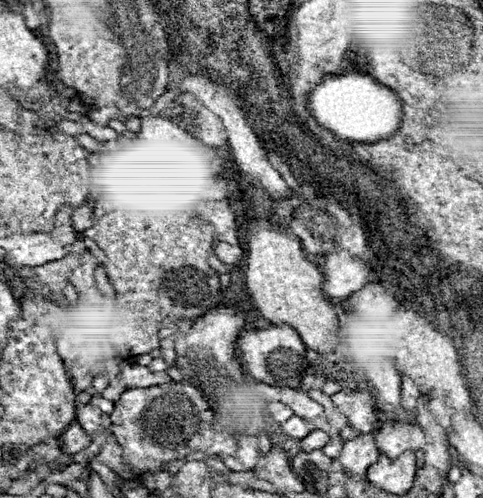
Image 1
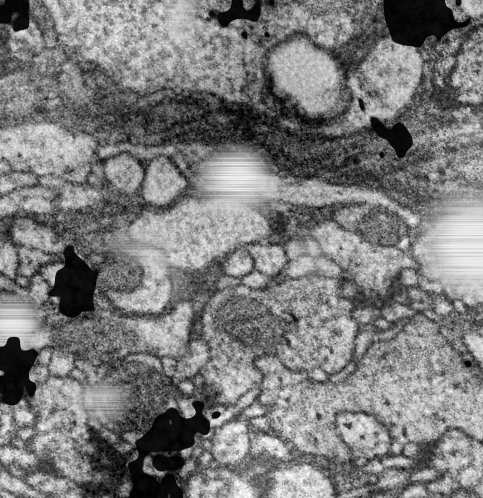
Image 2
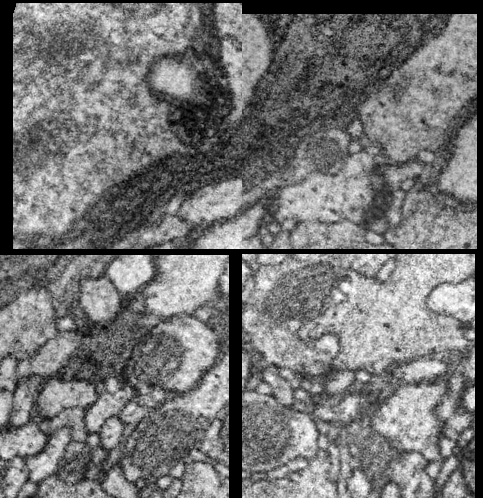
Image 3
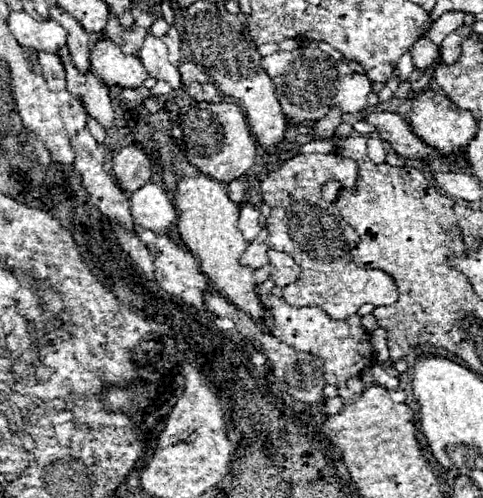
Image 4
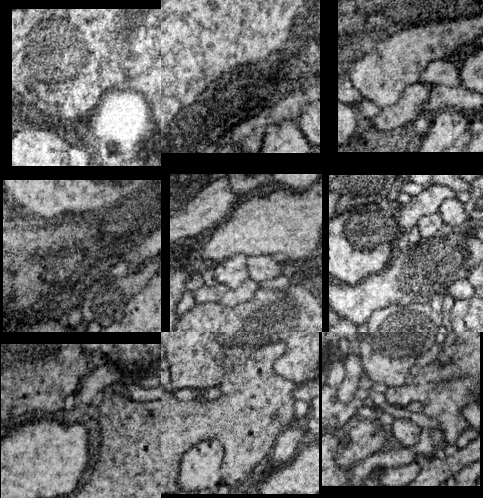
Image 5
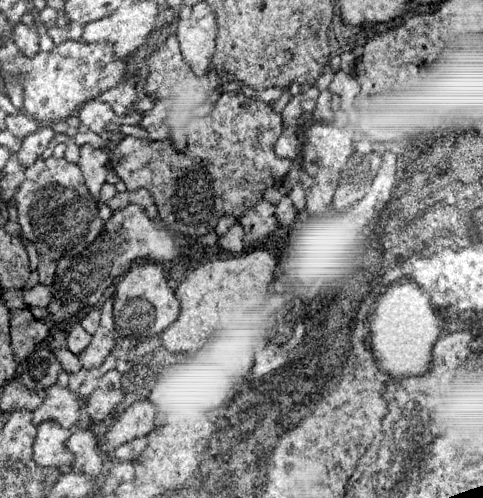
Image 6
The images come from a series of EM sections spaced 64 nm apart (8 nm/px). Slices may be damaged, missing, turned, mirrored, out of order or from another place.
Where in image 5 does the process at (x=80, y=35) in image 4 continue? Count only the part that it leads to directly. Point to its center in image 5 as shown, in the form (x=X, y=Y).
(x=456, y=98)

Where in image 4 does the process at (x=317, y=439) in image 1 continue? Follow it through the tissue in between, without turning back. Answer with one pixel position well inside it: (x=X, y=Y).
(x=173, y=42)

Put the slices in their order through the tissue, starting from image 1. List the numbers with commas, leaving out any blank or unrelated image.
1, 6, 2, 5, 3, 4

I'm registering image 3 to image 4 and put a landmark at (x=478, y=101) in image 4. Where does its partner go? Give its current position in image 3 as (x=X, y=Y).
(x=425, y=457)

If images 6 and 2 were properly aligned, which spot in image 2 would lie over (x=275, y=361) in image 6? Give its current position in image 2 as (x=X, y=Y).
(x=190, y=144)

